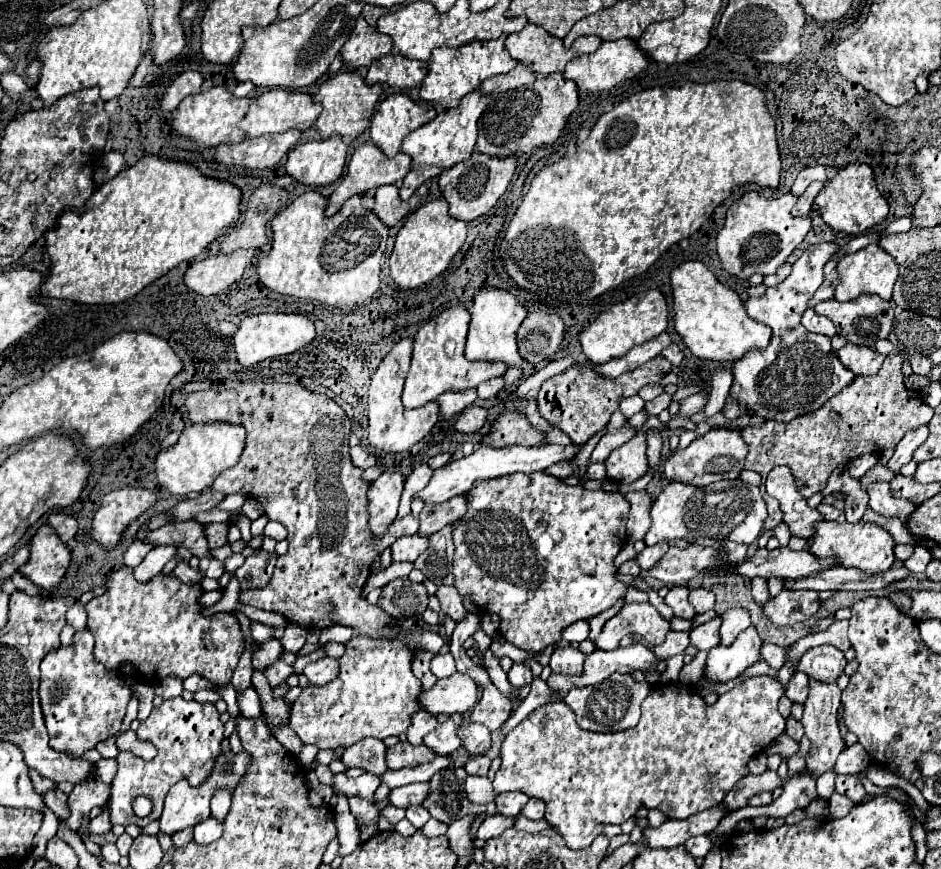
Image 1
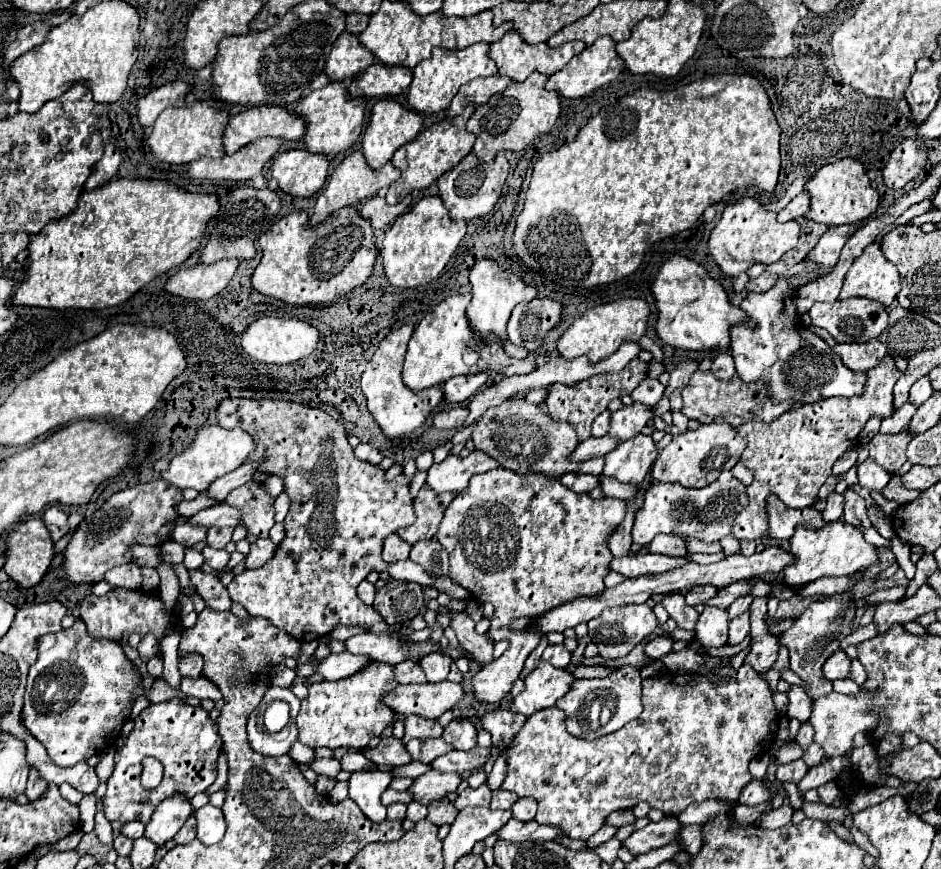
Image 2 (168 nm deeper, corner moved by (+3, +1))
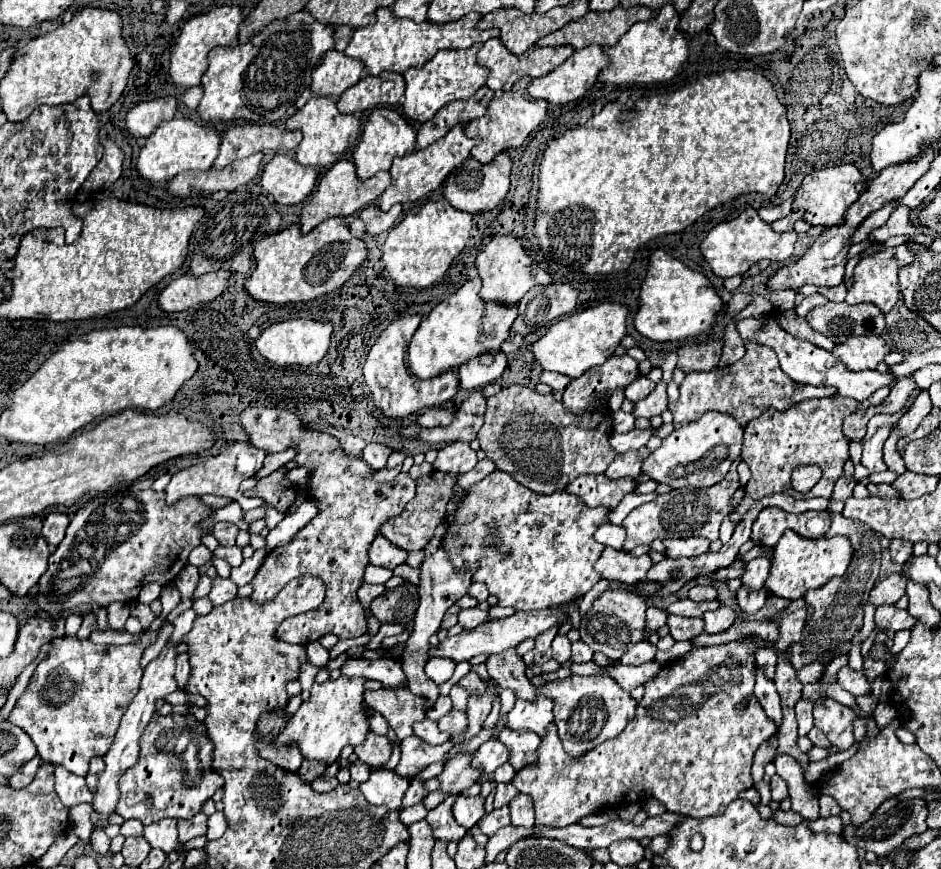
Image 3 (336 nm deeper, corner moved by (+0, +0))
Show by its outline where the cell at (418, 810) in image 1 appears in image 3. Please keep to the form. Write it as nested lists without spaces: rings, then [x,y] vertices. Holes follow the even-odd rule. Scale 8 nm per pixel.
[[[415,804],[415,806],[403,808],[403,810],[399,812],[399,818],[401,818],[401,822],[403,822],[405,826],[409,826],[409,824],[413,824],[413,822],[417,822],[417,820],[423,820],[425,814],[427,814],[427,808],[425,808],[423,804]]]

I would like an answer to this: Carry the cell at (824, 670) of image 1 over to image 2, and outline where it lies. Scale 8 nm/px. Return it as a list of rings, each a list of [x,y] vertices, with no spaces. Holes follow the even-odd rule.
[[[838,651],[838,653],[832,653],[824,667],[822,667],[822,673],[826,679],[834,681],[834,679],[842,679],[842,677],[848,677],[848,671],[850,671],[850,659],[844,651]]]

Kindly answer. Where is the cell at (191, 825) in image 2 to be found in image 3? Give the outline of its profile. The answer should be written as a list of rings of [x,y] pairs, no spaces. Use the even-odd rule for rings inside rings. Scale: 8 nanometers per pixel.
[[[199,812],[197,816],[193,816],[189,820],[179,820],[177,830],[179,830],[179,842],[185,844],[191,838],[201,836],[201,834],[207,832],[207,816],[203,812]]]

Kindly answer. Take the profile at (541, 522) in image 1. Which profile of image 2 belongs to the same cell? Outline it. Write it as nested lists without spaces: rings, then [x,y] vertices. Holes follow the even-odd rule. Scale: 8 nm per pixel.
[[[496,467],[482,475],[474,475],[468,487],[456,495],[450,507],[444,513],[440,529],[436,533],[438,541],[450,553],[450,579],[462,585],[472,599],[478,603],[494,605],[494,619],[490,625],[490,637],[494,641],[508,641],[510,647],[506,653],[484,665],[482,671],[474,677],[474,695],[482,703],[500,701],[518,679],[518,673],[524,667],[526,657],[538,647],[542,633],[536,629],[524,629],[522,633],[514,633],[510,629],[510,621],[518,617],[538,619],[542,613],[564,605],[566,601],[574,601],[574,597],[598,597],[604,587],[604,577],[610,571],[612,553],[608,549],[610,535],[618,529],[624,515],[628,511],[626,501],[620,499],[592,499],[586,493],[574,493],[566,489],[558,479],[544,477],[542,473],[514,473],[510,469]]]

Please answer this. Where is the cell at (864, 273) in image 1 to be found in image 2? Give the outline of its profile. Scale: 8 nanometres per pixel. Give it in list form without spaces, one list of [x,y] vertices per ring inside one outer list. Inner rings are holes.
[[[872,243],[860,257],[854,259],[850,271],[846,273],[840,299],[868,297],[888,307],[898,291],[900,275],[896,265],[882,255],[878,243]]]

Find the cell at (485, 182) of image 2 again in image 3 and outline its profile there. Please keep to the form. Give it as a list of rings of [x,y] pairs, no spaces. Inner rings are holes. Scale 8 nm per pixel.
[[[505,152],[497,154],[493,158],[493,162],[489,162],[489,164],[481,164],[475,158],[467,158],[445,180],[445,184],[443,184],[443,196],[457,210],[463,210],[463,212],[469,212],[469,214],[487,212],[487,210],[493,210],[507,196],[509,186],[511,186],[509,176],[511,176],[511,158]]]

